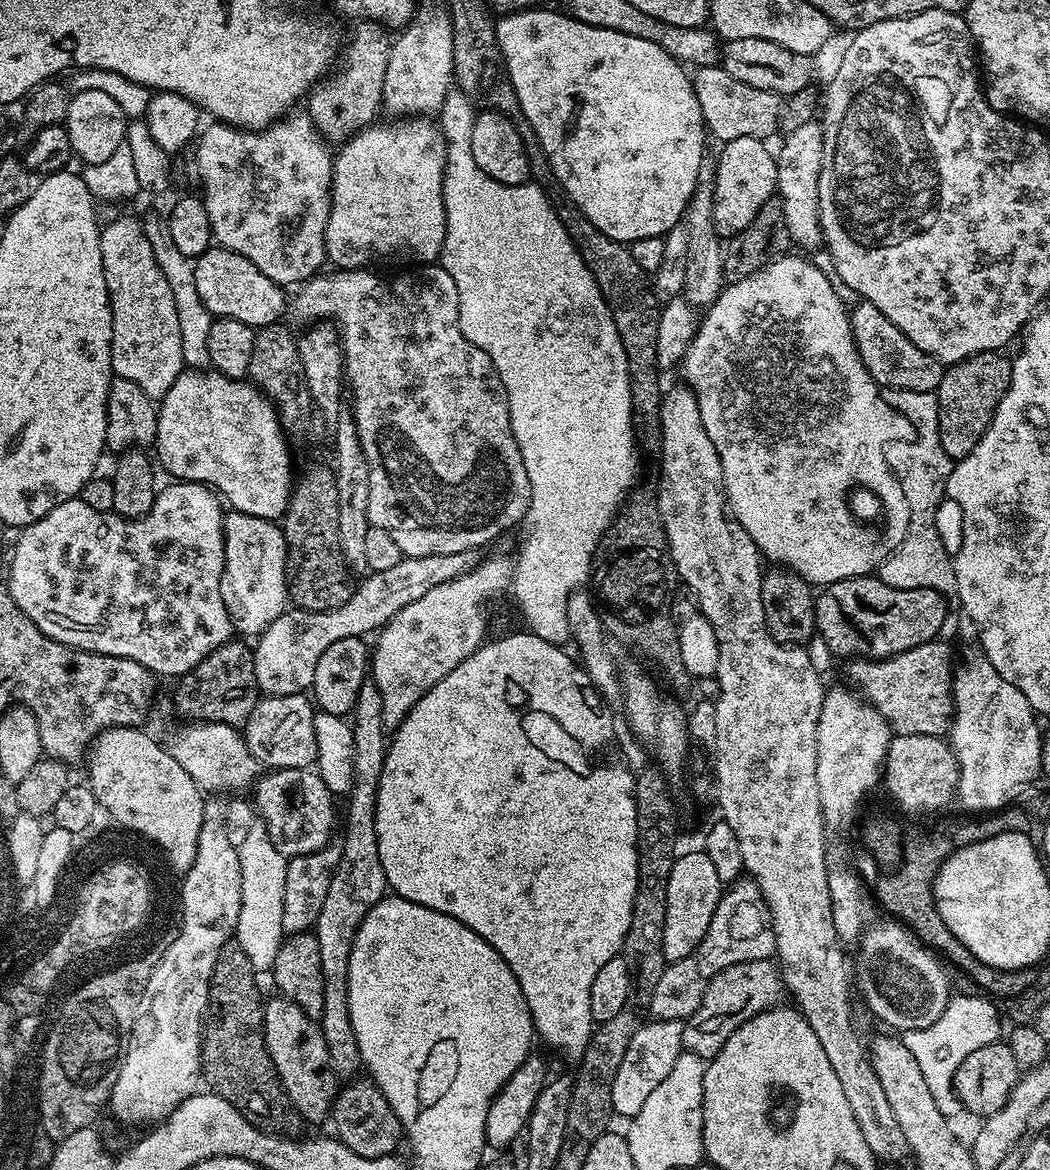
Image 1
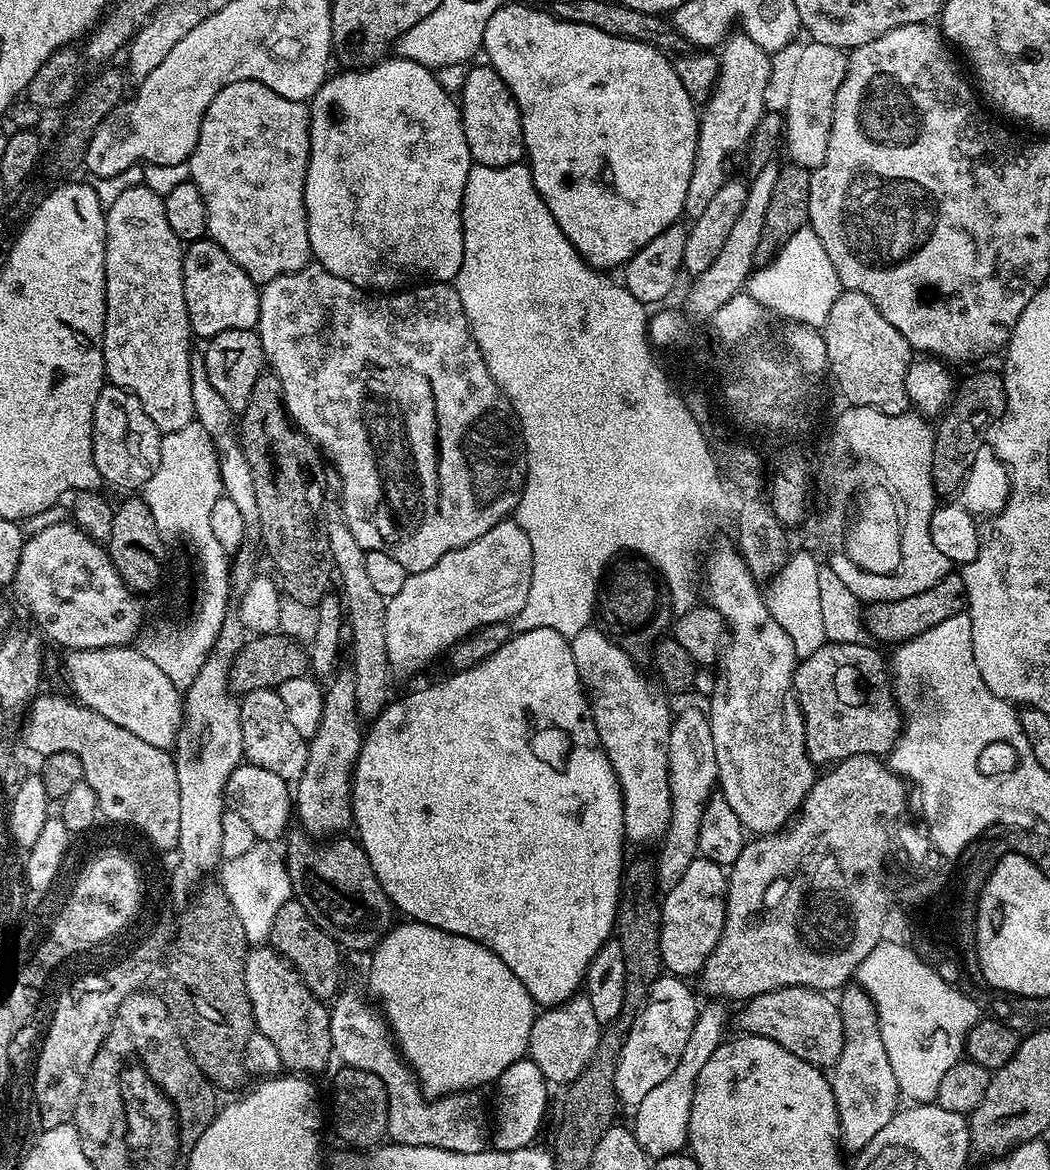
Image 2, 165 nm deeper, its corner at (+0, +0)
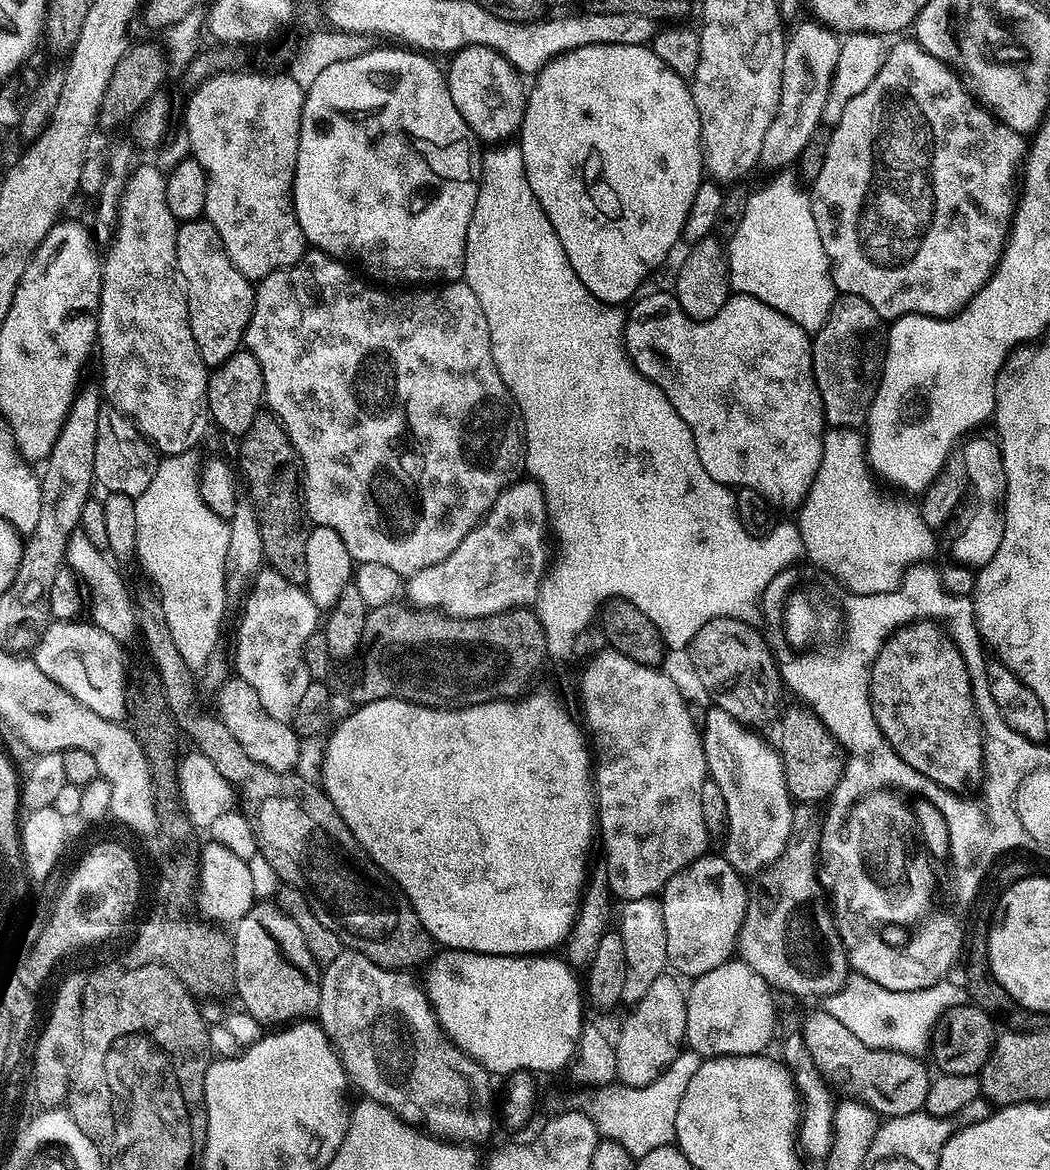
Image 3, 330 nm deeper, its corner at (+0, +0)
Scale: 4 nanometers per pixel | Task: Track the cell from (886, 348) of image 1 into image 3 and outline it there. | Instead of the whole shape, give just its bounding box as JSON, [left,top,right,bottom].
[811,295,886,428]

